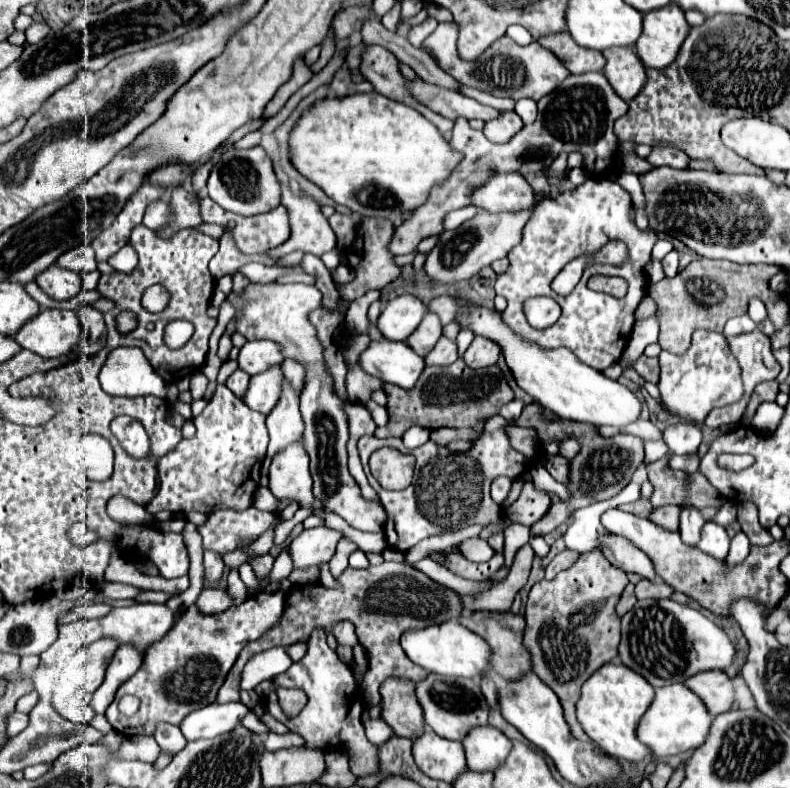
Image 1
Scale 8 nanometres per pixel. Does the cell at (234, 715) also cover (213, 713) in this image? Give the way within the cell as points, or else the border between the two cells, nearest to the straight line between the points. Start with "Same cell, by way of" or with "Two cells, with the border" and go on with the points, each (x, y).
Same cell, by way of (224, 712)

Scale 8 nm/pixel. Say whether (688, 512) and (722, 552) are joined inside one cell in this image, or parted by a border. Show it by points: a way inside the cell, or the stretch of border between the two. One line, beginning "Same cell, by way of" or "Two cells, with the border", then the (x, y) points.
Two cells, with the border (697, 547), (701, 540), (702, 528), (704, 527), (705, 522)

